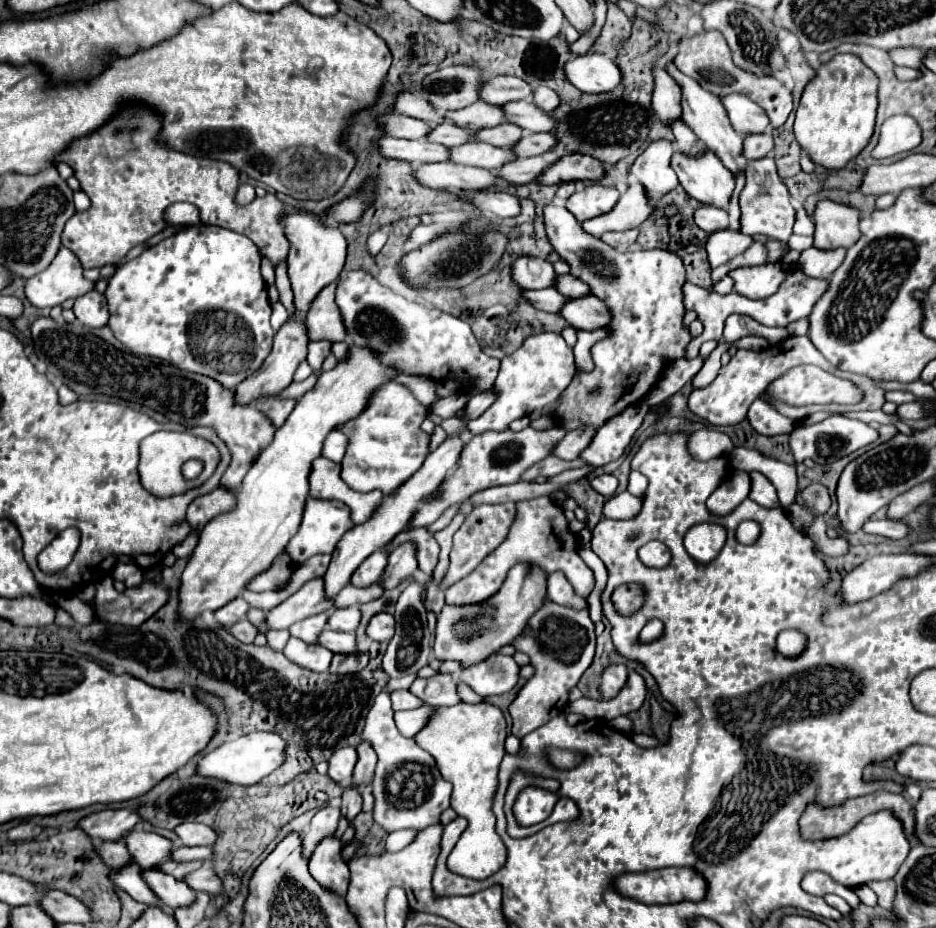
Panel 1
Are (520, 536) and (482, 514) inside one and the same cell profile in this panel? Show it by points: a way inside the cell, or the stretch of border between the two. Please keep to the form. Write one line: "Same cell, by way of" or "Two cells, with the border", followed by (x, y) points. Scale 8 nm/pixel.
Two cells, with the border (492, 552), (497, 547), (500, 547), (501, 543), (505, 542), (507, 535), (512, 530), (513, 523), (516, 522), (516, 502)

